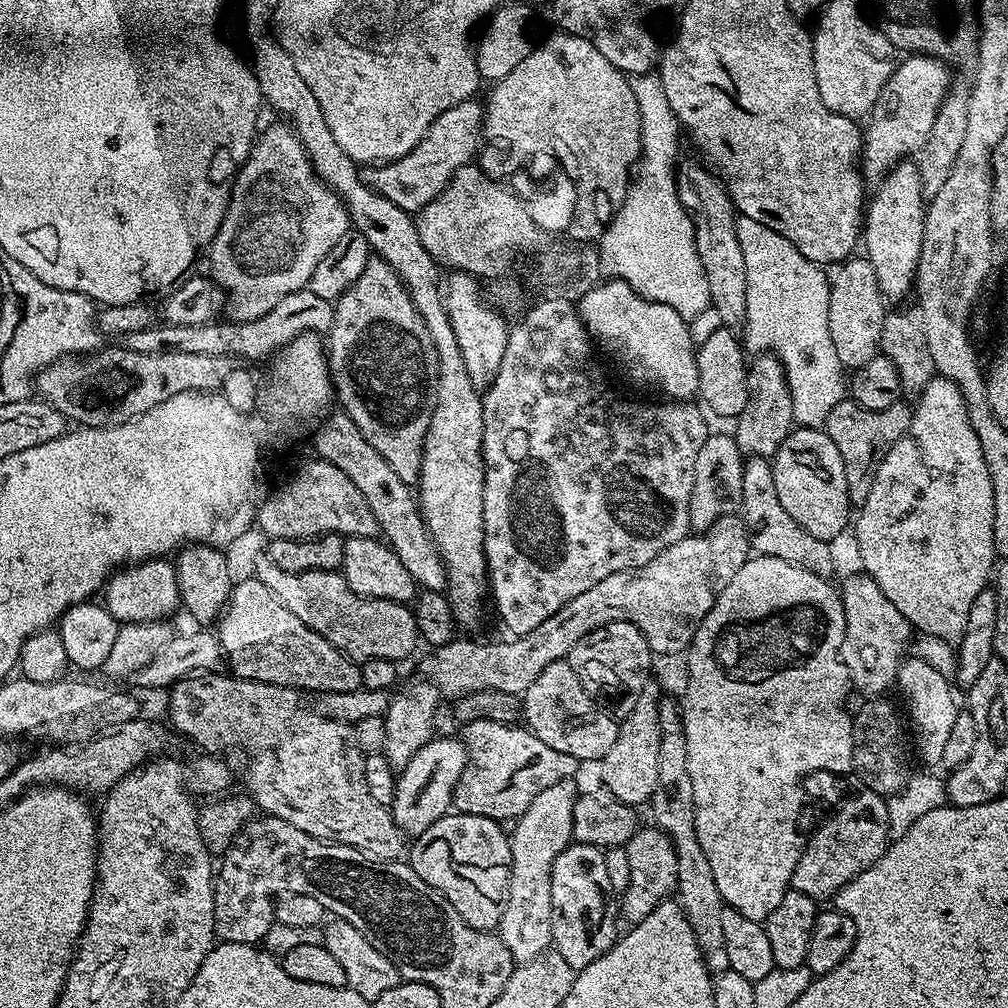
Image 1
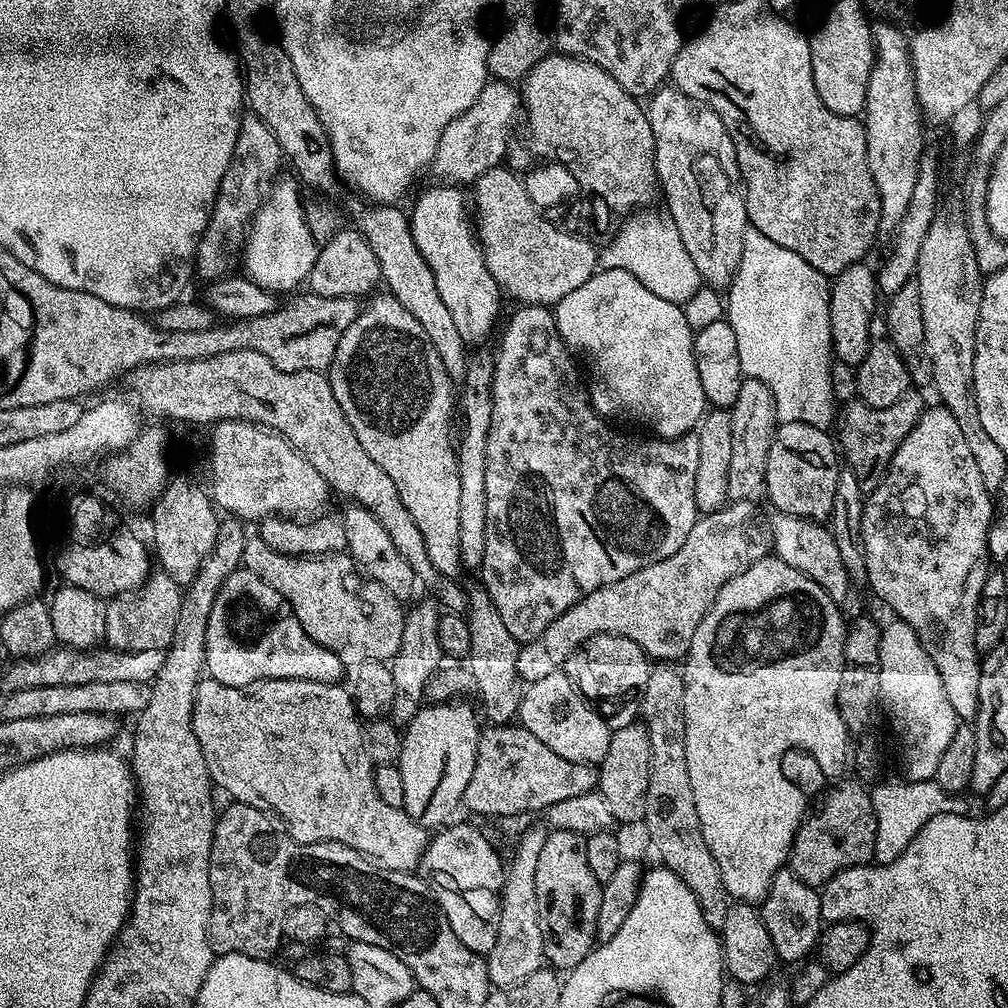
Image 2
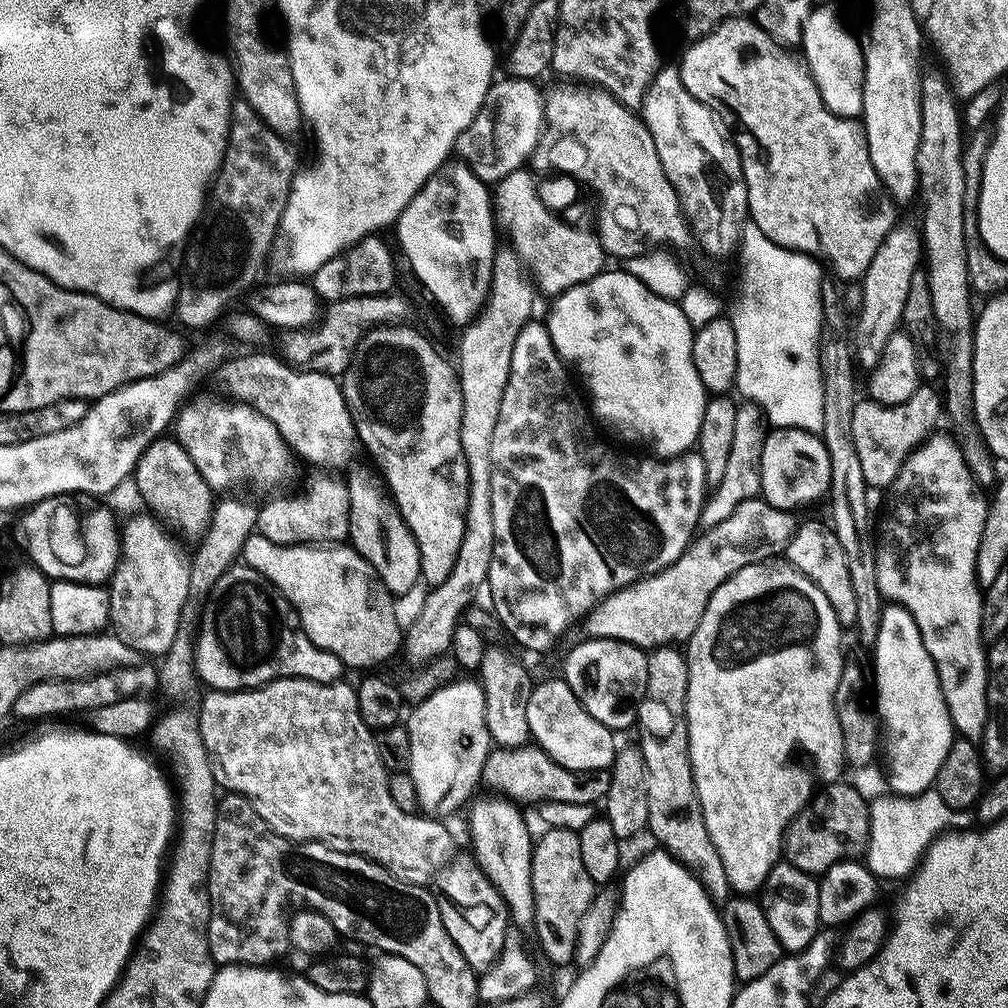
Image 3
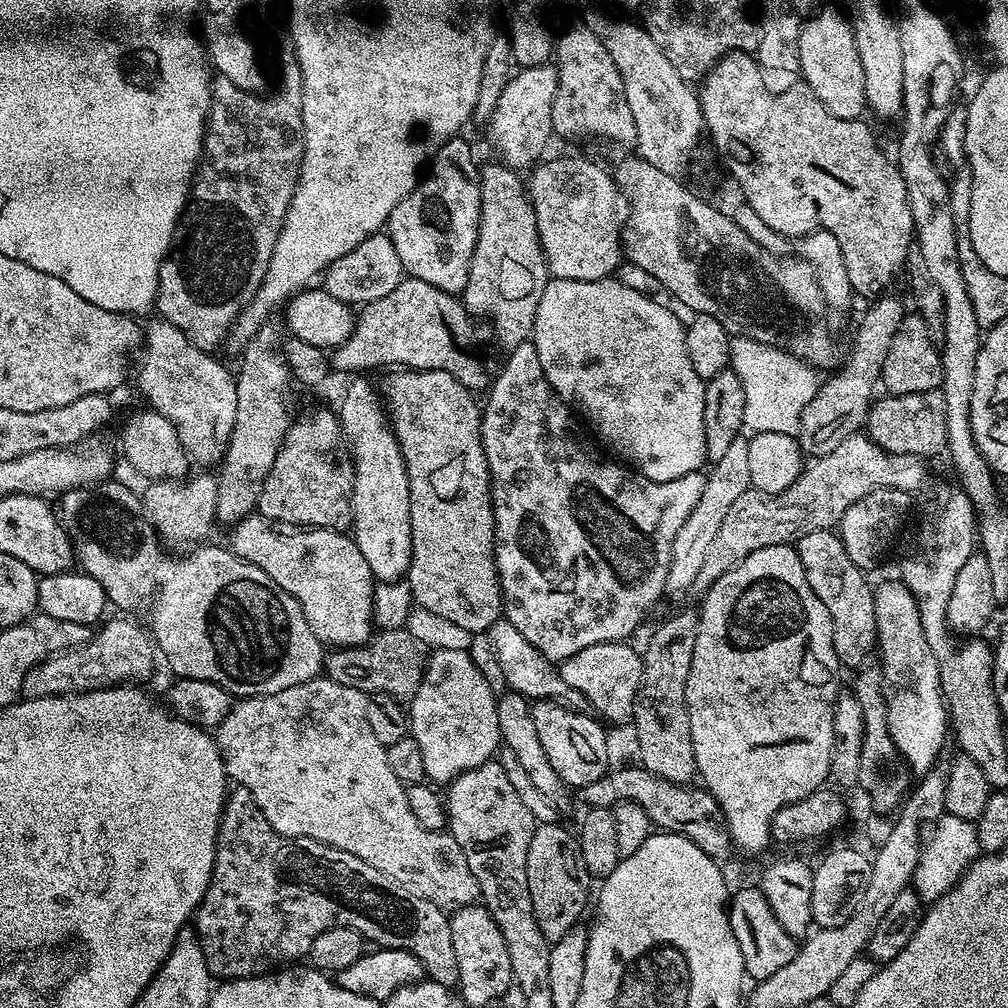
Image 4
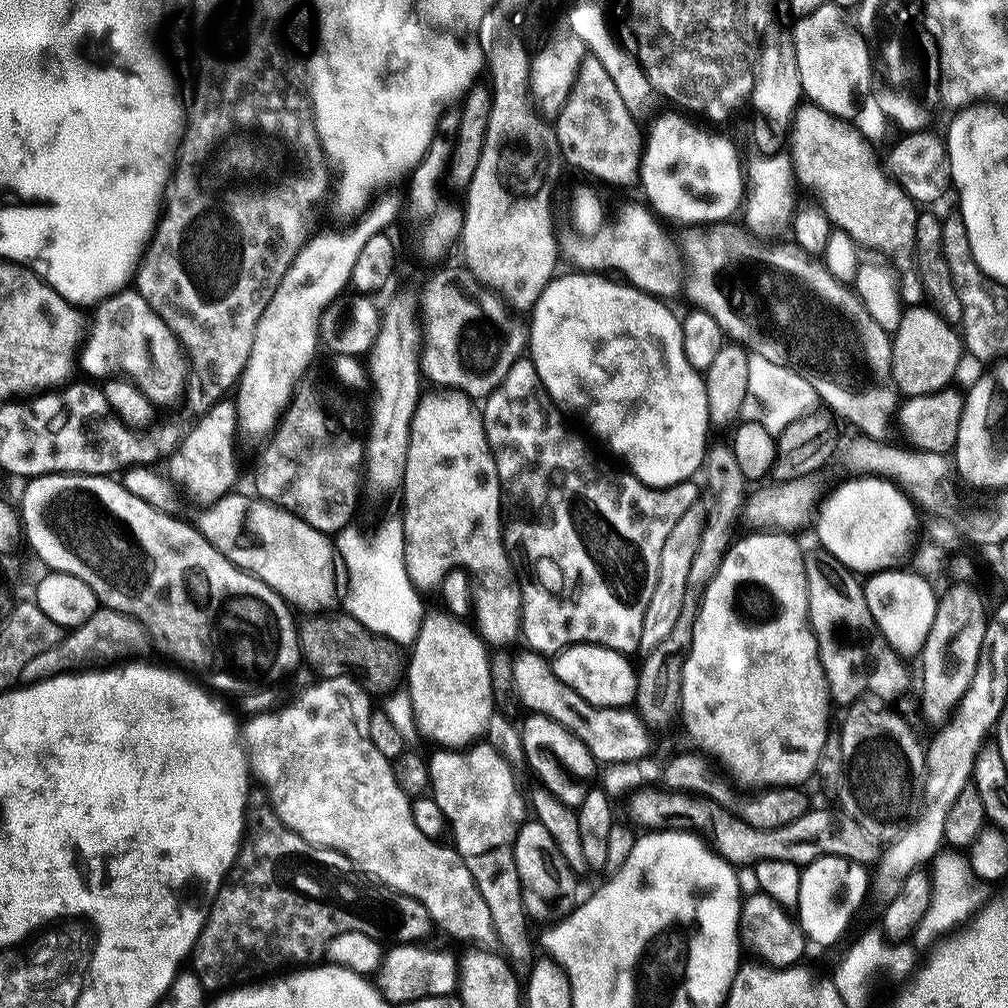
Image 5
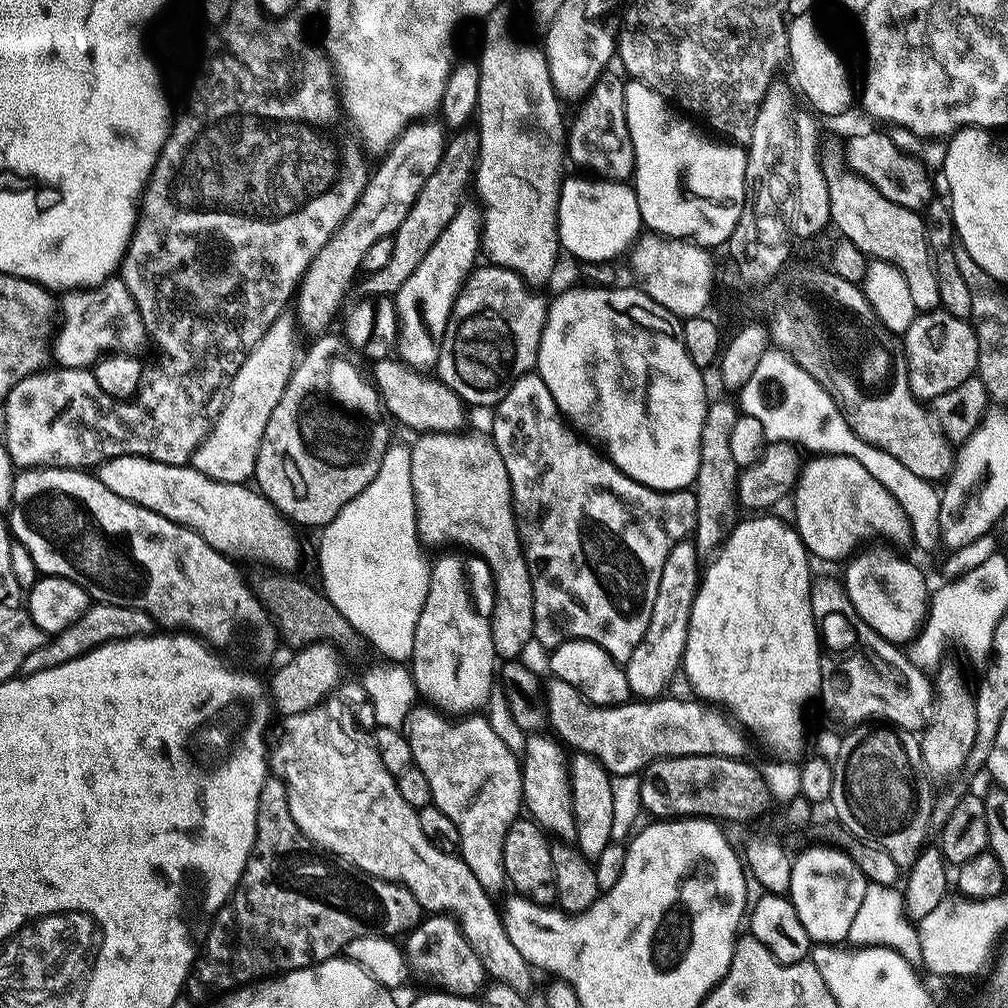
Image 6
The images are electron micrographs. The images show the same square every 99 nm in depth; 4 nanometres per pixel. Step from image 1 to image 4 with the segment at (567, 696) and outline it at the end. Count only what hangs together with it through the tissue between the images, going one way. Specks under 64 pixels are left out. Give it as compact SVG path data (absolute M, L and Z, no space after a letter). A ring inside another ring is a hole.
M537 699L532 704L532 717L534 730L538 730L538 742L542 742L542 750L546 750L550 766L554 766L565 784L583 790L587 784L598 782L598 778L609 771L608 736L587 711L569 707L557 699Z

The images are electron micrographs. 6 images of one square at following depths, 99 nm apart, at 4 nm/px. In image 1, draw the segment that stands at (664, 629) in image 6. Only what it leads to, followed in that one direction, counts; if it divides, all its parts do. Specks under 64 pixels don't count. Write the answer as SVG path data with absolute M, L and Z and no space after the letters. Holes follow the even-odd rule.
M771 354L757 355L748 365L746 410L742 410L742 414L734 420L736 445L745 457L772 458L794 428L793 414L790 386L779 358Z

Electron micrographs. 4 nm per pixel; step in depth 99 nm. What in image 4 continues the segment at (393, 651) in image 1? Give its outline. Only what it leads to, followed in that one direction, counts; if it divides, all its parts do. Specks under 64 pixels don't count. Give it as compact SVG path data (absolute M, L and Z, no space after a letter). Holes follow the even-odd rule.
M259 514L242 518L231 532L232 553L258 566L295 598L321 644L333 649L353 648L372 639L374 577L351 535L330 528L281 530Z

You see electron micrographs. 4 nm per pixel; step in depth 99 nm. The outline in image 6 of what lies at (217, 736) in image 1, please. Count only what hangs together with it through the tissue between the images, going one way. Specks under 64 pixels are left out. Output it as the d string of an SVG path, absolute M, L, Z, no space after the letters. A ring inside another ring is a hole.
M344 682L339 685L338 692L302 714L283 717L280 737L273 748L271 745L270 768L288 791L288 805L294 822L302 834L306 834L306 838L310 838L313 845L325 853L343 858L353 868L362 869L367 876L377 876L410 890L425 913L453 917L460 925L460 933L470 942L474 954L483 960L485 973L493 981L510 986L519 996L527 997L533 991L534 969L528 957L518 954L514 942L510 942L510 934L506 934L501 913L497 905L496 908L492 905L493 897L481 886L478 878L474 878L470 866L466 866L459 855L438 850L430 838L422 834L422 826L418 826L416 817L417 809L403 801L396 777L388 773L386 766L382 766L382 758L378 758L375 739L360 729L351 706L340 697L341 694L360 696L361 685Z

